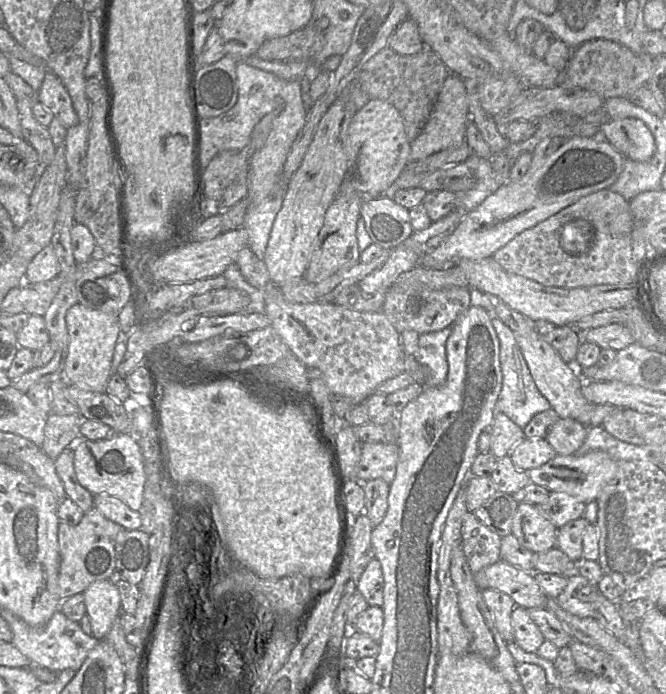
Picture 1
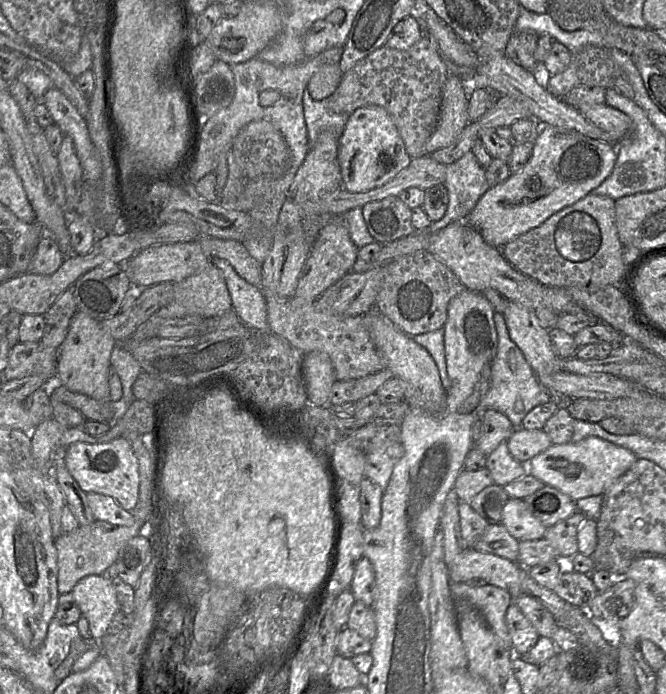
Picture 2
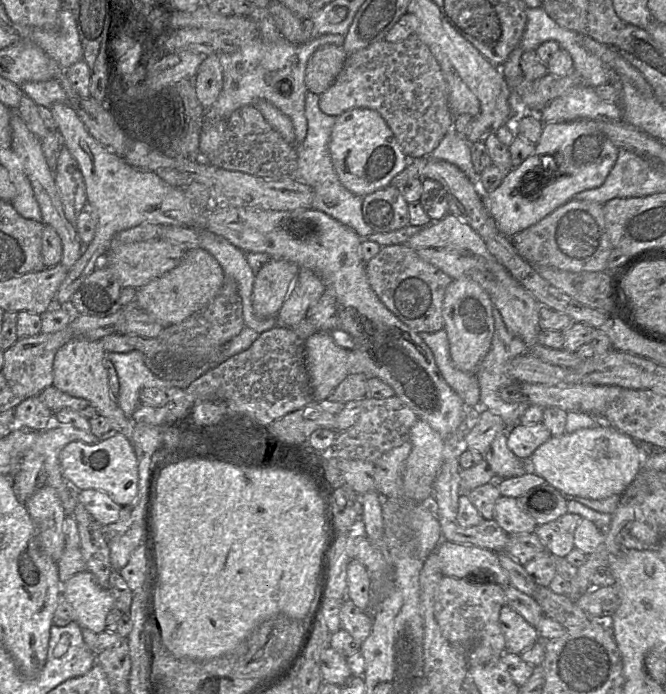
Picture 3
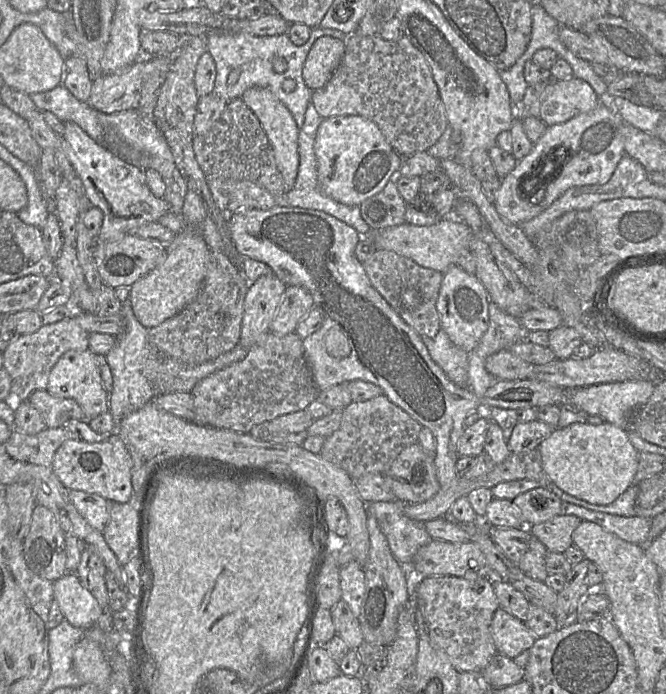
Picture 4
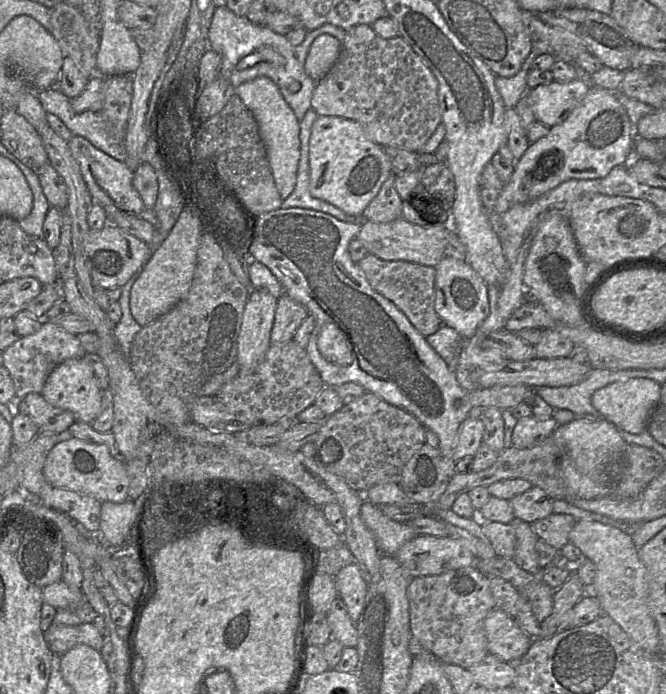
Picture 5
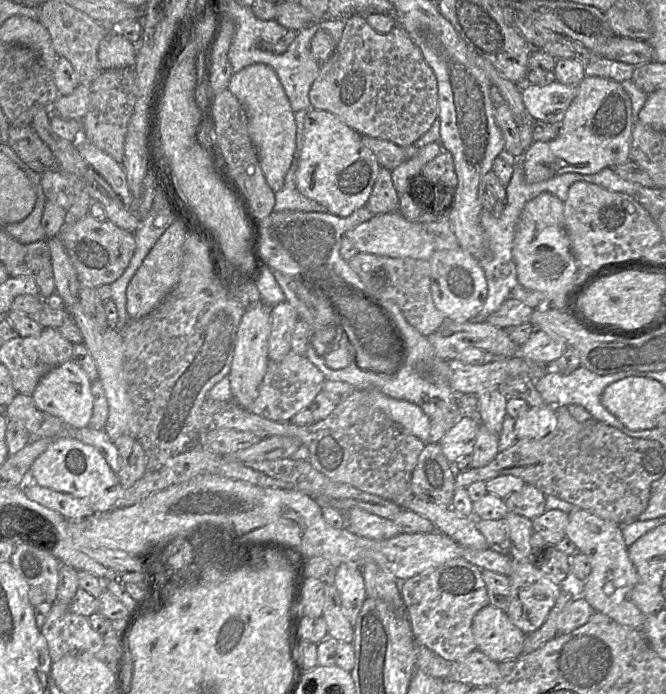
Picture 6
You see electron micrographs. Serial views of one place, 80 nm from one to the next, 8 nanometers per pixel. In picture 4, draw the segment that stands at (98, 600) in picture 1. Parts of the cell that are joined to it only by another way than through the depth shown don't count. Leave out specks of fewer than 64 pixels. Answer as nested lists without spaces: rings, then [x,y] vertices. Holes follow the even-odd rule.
[[[65,574],[53,583],[54,600],[64,618],[76,628],[87,630],[96,625],[103,610],[76,574]]]

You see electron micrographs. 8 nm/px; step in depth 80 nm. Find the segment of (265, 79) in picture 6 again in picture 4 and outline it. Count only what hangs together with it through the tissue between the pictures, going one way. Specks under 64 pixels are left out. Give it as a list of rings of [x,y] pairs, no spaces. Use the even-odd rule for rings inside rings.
[[[249,88],[243,93],[241,99],[253,111],[262,125],[271,143],[277,168],[282,175],[285,193],[289,192],[295,184],[299,167],[299,129],[291,112],[272,92],[265,88]]]

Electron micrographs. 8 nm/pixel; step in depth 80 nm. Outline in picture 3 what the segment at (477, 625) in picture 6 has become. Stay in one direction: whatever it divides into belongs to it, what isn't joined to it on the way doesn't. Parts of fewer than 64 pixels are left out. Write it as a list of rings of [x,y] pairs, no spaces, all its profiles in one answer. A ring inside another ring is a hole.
[[[508,605],[501,608],[499,622],[505,639],[506,652],[519,655],[540,641],[535,627]]]

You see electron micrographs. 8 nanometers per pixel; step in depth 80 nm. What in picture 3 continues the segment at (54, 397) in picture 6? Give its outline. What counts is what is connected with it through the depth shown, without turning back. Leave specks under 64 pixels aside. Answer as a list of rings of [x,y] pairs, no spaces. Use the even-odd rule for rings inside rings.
[[[74,338],[64,344],[56,353],[53,363],[53,386],[73,397],[88,400],[97,410],[98,416],[106,418],[117,433],[131,441],[134,421],[127,418],[110,393],[108,373],[104,366],[107,352],[100,340]]]

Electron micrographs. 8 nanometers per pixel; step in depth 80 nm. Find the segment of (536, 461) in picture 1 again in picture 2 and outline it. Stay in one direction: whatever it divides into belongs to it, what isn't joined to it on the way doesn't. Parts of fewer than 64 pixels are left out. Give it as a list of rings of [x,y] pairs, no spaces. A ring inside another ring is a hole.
[[[523,427],[517,428],[507,442],[511,455],[526,466],[534,456],[553,444],[544,429],[528,430]]]

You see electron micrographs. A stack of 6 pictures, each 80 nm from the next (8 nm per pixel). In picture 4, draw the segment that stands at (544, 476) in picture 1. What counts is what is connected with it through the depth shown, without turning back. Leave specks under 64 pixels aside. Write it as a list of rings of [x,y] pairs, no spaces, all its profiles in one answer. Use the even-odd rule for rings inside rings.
[[[577,422],[564,428],[555,428],[537,447],[541,455],[542,467],[551,482],[550,487],[556,487],[590,504],[607,505],[613,502],[634,484],[638,469],[639,452],[631,444],[628,432],[608,422],[599,425]]]

